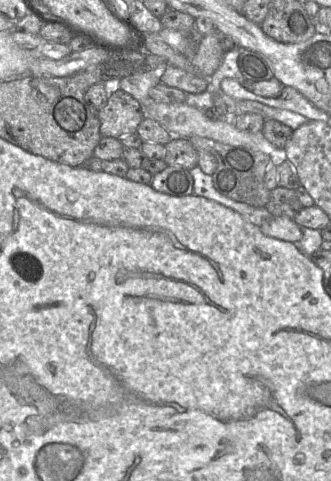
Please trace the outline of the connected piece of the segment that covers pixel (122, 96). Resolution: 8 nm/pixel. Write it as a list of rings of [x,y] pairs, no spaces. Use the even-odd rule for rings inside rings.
[[[121,89],[108,96],[97,115],[101,136],[113,138],[137,132],[137,127],[144,119],[140,103]]]

